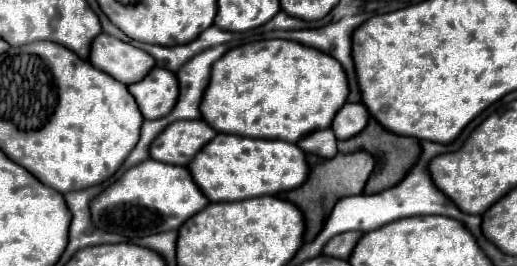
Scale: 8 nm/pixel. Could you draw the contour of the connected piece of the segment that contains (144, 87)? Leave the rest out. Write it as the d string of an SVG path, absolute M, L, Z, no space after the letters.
M153 67L153 71L141 83L133 83L129 91L137 99L145 119L161 119L169 115L177 103L177 77L171 71Z

